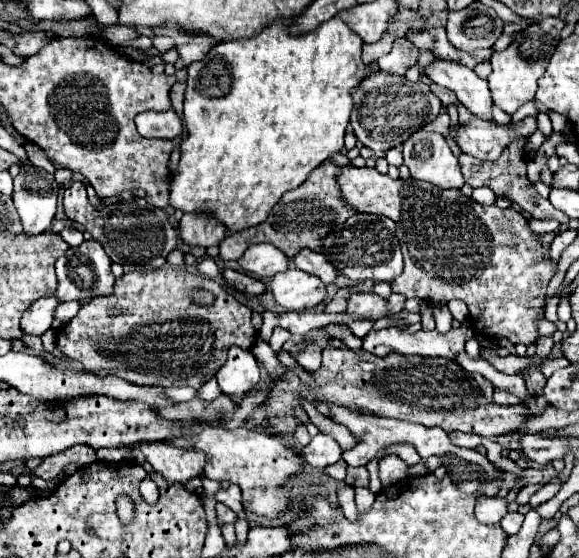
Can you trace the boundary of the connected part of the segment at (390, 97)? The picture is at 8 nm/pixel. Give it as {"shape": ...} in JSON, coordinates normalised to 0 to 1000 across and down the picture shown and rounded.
{"shape":[[[663,127],[639,131],[629,149],[611,159],[611,203],[604,210],[604,224],[611,242],[625,260],[656,274],[684,263],[684,253],[701,253],[712,235],[753,213],[763,195],[760,177],[743,163],[743,156],[729,145],[708,149],[694,134],[674,134]]]}

